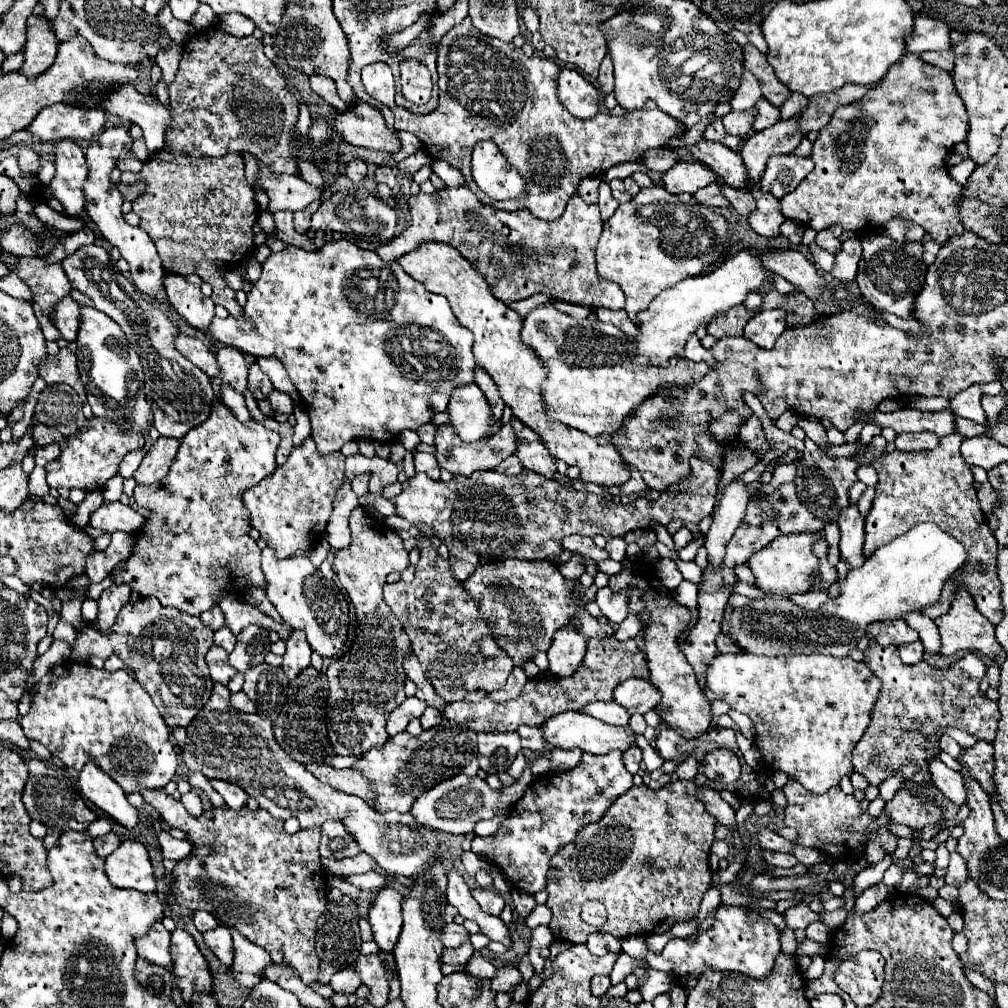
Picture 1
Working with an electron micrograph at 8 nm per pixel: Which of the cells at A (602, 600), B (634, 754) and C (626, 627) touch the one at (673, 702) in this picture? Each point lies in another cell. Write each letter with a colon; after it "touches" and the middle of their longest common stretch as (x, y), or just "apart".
A: touches (619, 592)
B: apart
C: touches (645, 620)

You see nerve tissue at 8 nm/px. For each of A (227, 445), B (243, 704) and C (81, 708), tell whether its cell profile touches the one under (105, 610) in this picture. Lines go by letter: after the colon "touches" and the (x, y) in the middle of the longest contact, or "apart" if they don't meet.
A: touches (123, 584)
B: apart
C: apart

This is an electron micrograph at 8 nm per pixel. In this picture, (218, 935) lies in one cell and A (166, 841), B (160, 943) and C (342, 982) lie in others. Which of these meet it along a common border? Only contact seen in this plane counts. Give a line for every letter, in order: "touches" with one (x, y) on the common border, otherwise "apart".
A: apart
B: apart
C: apart

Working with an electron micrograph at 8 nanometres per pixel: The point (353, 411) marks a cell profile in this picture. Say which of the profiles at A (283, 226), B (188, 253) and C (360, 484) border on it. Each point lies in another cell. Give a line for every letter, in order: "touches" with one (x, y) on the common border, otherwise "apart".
A: touches (302, 248)
B: touches (240, 317)
C: apart

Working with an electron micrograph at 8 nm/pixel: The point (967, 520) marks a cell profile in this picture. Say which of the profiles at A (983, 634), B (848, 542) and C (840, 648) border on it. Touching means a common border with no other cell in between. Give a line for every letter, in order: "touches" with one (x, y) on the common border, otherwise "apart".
A: touches (976, 607)
B: touches (863, 538)
C: touches (939, 527)

